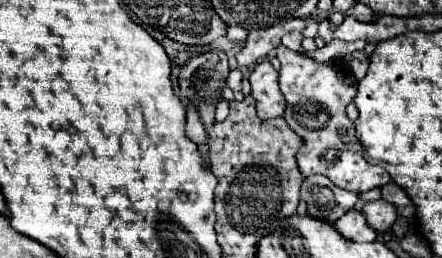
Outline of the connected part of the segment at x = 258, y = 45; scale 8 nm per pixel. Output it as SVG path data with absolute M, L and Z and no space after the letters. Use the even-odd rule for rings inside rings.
M292 19L286 23L276 23L270 29L260 29L260 31L250 31L244 49L236 55L238 67L250 67L262 61L270 51L274 51L280 45L280 39L284 33L290 33L294 29L304 29L306 21L304 19Z

